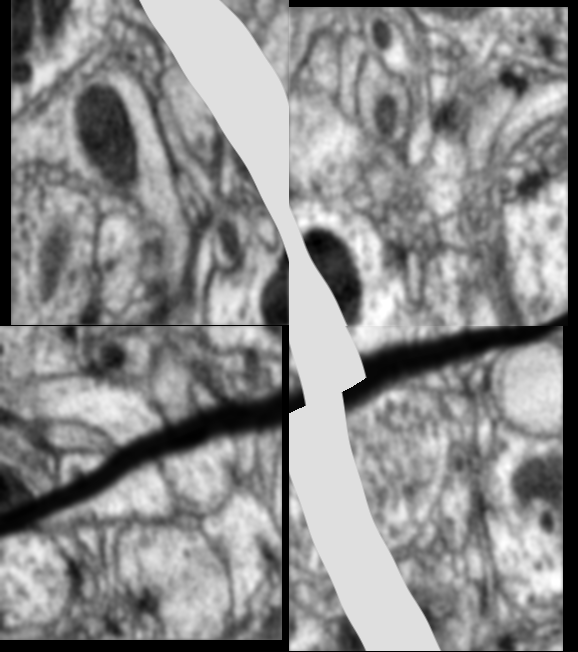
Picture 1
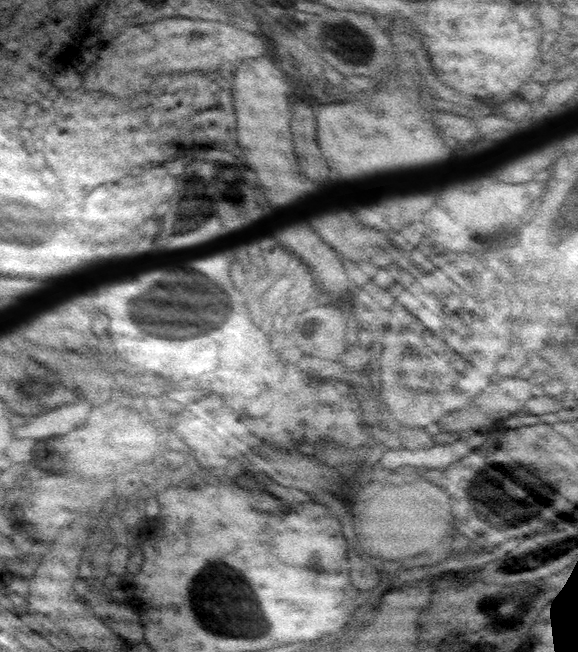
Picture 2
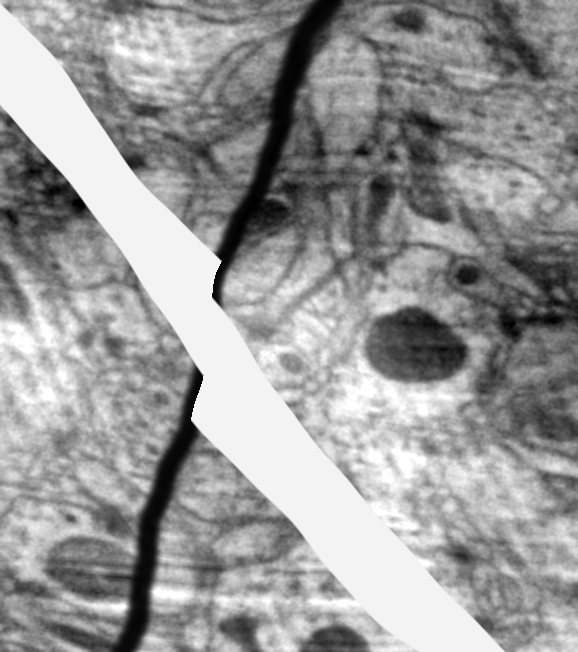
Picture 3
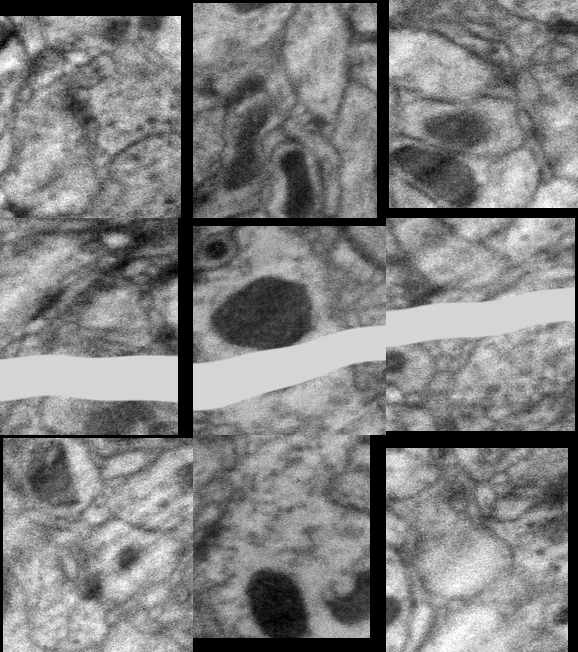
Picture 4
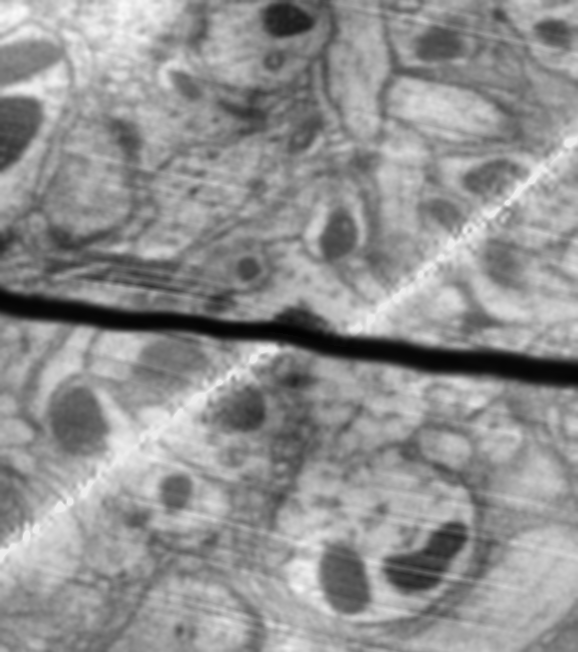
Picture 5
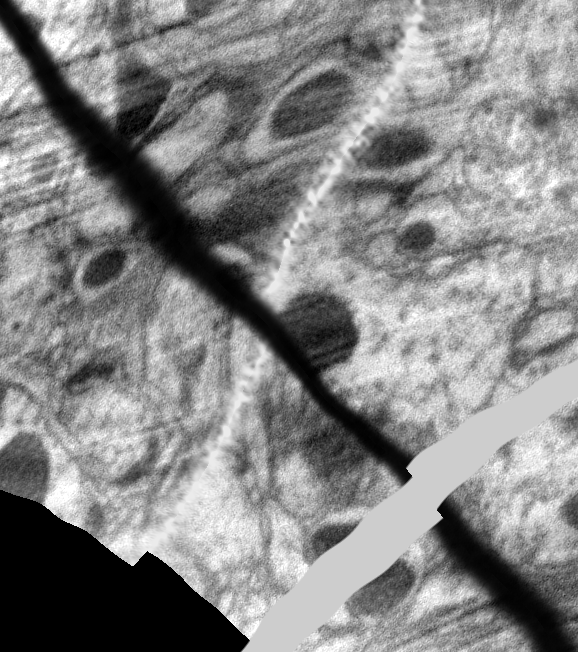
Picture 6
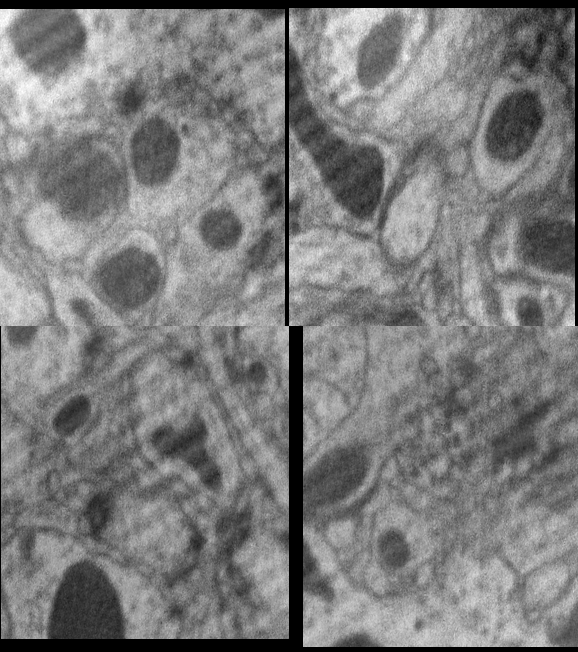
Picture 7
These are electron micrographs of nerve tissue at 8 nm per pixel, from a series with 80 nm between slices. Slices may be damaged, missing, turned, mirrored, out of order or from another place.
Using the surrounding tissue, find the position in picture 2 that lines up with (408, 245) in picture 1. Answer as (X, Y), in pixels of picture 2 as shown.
(166, 391)

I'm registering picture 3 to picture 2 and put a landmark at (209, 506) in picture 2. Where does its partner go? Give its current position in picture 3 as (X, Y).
(400, 529)

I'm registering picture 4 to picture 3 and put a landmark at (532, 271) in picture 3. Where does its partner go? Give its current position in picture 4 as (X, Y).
(133, 239)

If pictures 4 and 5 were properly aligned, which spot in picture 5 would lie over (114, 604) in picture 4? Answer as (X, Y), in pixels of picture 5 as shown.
(161, 533)

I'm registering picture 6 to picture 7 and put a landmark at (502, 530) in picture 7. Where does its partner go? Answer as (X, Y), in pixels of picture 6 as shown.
(543, 260)

